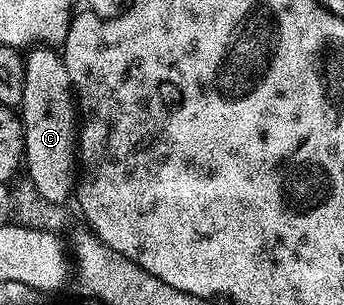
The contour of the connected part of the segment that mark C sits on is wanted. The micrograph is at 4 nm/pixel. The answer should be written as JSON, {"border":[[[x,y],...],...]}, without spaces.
{"border":[[[35,48],[26,55],[21,121],[26,177],[45,200],[66,203],[77,186],[77,103],[69,72],[54,49]]]}

